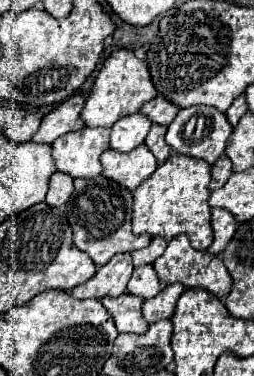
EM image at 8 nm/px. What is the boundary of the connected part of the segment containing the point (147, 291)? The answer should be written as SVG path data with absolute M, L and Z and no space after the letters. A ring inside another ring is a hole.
M142 265L138 269L134 269L132 279L128 281L128 293L136 295L140 299L152 299L154 295L158 295L158 291L162 289L158 277L154 275L152 265Z

